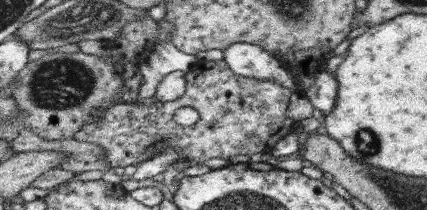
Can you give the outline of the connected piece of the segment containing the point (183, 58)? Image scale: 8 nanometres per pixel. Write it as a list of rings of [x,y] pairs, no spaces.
[[[172,40],[159,41],[149,58],[141,63],[140,71],[144,75],[144,84],[134,102],[139,103],[140,100],[155,97],[165,76],[177,71],[187,72],[197,60],[199,55],[190,55],[179,50]]]

